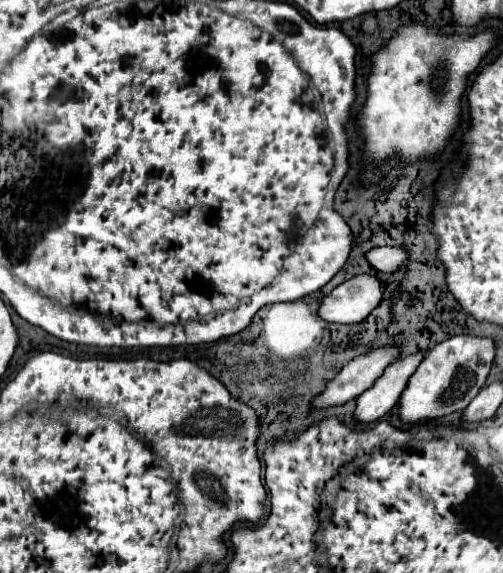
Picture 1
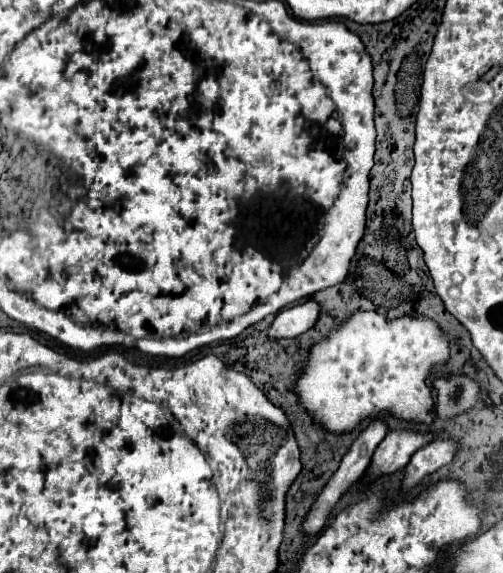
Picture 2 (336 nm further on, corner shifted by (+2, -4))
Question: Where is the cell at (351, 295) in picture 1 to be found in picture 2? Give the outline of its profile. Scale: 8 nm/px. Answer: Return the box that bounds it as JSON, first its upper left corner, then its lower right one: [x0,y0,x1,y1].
[268,300,320,338]

